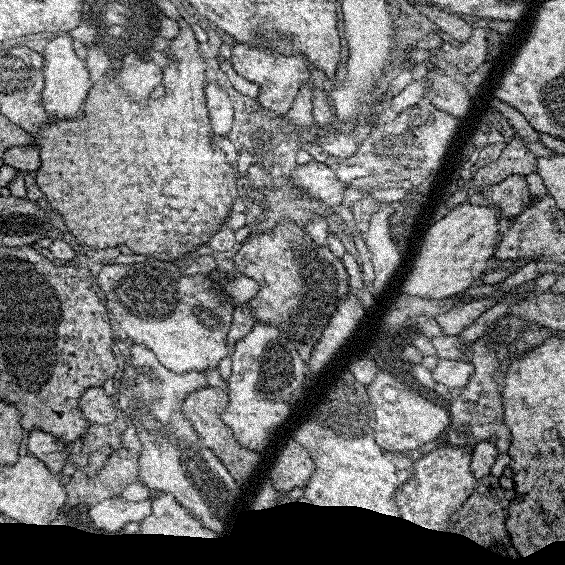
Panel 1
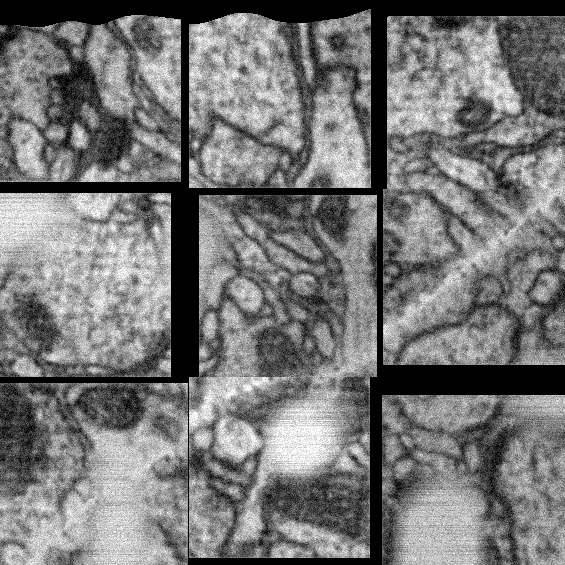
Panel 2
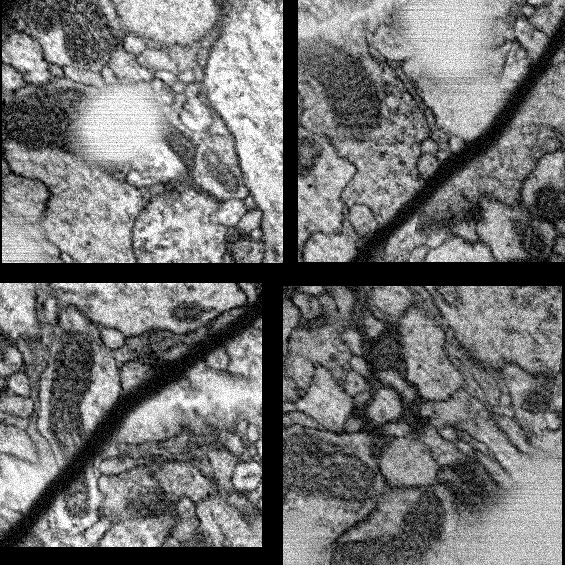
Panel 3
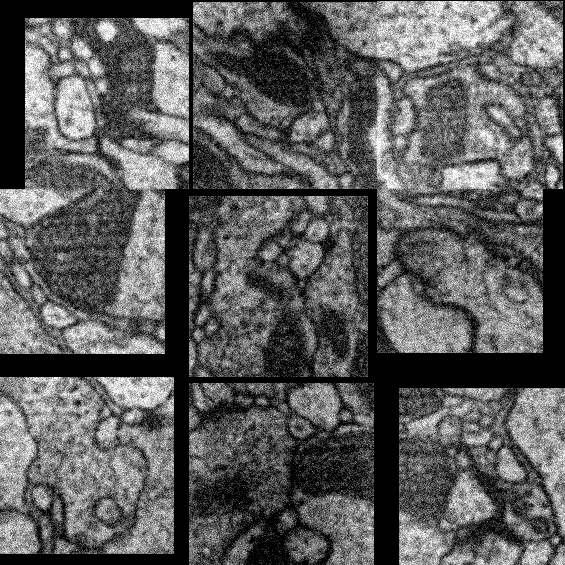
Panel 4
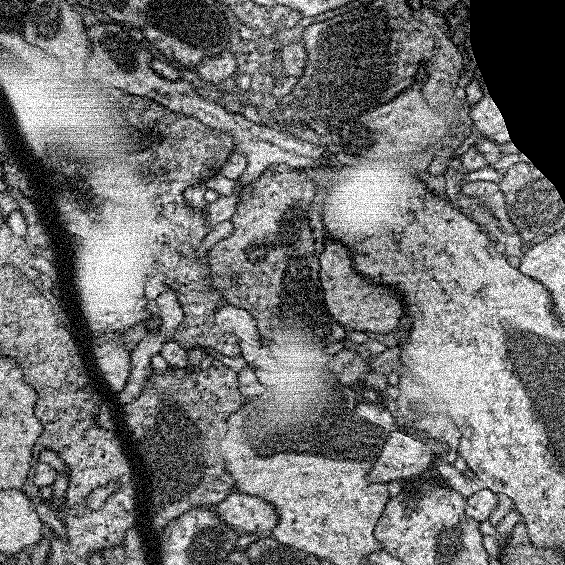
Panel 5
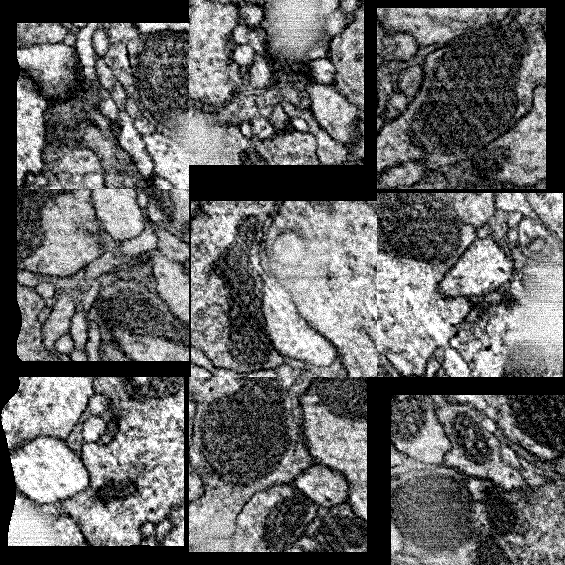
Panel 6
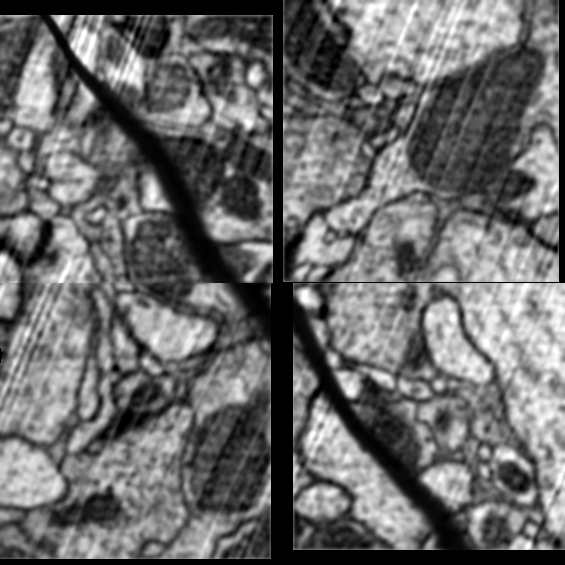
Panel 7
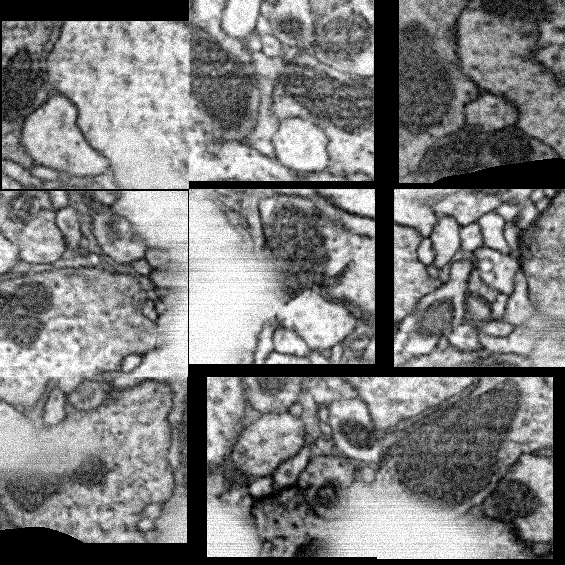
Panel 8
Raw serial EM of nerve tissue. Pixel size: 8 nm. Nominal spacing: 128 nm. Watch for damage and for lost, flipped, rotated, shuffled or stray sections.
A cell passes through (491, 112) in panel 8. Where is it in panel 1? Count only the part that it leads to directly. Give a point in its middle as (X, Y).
(287, 464)

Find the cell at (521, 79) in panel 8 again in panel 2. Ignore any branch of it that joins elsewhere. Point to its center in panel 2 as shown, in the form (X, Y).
(344, 512)

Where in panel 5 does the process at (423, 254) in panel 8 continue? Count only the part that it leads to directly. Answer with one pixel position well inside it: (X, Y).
(156, 287)

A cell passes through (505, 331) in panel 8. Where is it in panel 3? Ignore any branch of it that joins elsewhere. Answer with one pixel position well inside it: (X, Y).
(9, 78)

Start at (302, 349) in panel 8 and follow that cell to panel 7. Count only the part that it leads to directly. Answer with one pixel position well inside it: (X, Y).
(127, 353)

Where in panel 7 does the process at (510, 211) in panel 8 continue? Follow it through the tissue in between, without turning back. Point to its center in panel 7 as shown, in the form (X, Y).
(310, 249)

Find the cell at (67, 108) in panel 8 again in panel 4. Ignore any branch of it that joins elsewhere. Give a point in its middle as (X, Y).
(442, 335)

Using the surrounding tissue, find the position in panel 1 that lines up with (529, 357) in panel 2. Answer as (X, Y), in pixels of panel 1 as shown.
(500, 258)

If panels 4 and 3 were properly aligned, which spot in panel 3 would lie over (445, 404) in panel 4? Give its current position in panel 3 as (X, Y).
(129, 55)

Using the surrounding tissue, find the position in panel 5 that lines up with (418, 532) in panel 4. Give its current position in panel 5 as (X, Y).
(359, 483)

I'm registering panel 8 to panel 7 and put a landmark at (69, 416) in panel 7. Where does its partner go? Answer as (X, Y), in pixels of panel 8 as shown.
(51, 384)

